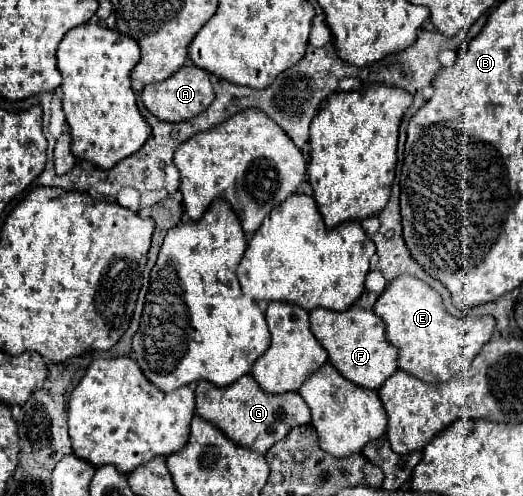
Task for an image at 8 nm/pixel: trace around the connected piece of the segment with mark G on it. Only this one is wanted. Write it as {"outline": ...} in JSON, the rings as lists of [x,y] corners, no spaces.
{"outline":[[[243,375],[227,387],[217,387],[209,381],[199,381],[195,389],[197,415],[217,425],[237,445],[265,453],[273,443],[281,441],[293,427],[307,425],[311,411],[297,391],[289,393],[267,393],[251,375]]]}

